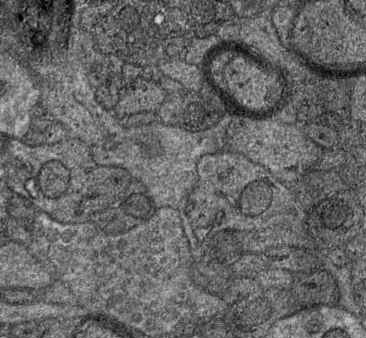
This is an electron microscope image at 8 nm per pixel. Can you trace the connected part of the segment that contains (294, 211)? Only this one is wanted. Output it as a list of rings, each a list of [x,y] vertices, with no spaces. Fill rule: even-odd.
[[[224,149],[203,155],[197,163],[197,173],[198,181],[194,189],[177,209],[193,262],[210,253],[211,241],[221,231],[261,231],[278,225],[305,226],[307,213],[294,196],[292,186],[281,183],[264,167],[240,153]]]

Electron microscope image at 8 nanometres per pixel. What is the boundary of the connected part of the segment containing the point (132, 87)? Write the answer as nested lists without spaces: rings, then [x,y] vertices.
[[[139,76],[124,86],[122,95],[112,111],[119,119],[139,112],[156,112],[166,96],[167,91],[158,82]]]

